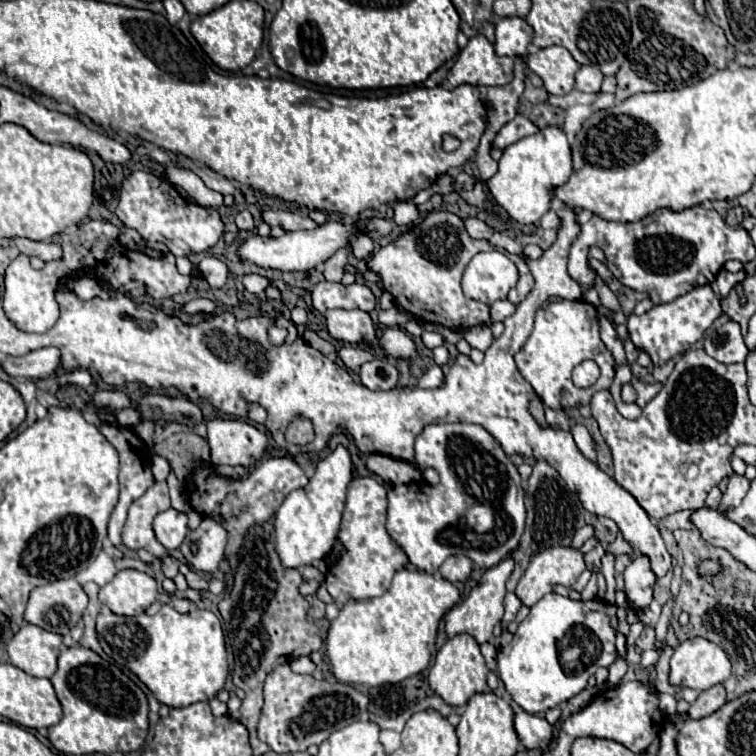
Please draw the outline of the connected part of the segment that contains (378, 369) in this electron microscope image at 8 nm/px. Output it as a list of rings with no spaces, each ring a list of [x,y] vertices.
[[[373,359],[361,367],[361,383],[373,391],[389,391],[397,385],[397,369],[387,359]]]

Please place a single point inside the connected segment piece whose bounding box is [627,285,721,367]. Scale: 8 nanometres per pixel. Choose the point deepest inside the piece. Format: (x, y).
(667, 330)

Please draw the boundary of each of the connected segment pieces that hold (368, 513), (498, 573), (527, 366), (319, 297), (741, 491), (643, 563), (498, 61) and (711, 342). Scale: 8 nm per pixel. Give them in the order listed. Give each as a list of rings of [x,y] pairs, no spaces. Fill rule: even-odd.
[[[373,477],[353,479],[347,489],[347,505],[337,537],[345,547],[345,553],[327,571],[327,587],[335,603],[347,603],[349,599],[379,597],[389,589],[389,581],[393,573],[409,563],[405,551],[387,533],[385,521],[387,521],[385,485]],[[393,561],[395,561],[395,569],[393,569]]]
[[[505,559],[505,561],[497,563],[495,567],[487,569],[483,573],[481,581],[477,583],[477,587],[473,587],[471,593],[445,615],[445,631],[447,631],[447,635],[453,637],[457,633],[469,633],[469,635],[473,635],[477,639],[477,643],[489,641],[491,635],[493,635],[493,627],[503,617],[503,597],[507,593],[505,585],[507,585],[507,579],[509,579],[511,573],[513,573],[513,561],[511,559]]]
[[[583,299],[549,301],[549,319],[547,319],[547,311],[539,309],[539,313],[535,315],[533,333],[529,335],[521,351],[515,355],[515,363],[519,367],[519,373],[533,385],[537,395],[551,409],[565,409],[565,405],[577,407],[577,403],[589,405],[593,393],[601,389],[609,389],[613,383],[611,379],[615,377],[613,355],[609,353],[609,349],[603,345],[599,337],[599,313],[591,303]],[[585,359],[595,361],[601,369],[601,377],[597,381],[595,391],[589,391],[589,389],[579,391],[571,381],[573,367]]]
[[[321,281],[311,291],[313,307],[321,313],[325,309],[361,309],[361,311],[373,311],[375,309],[375,295],[369,291],[365,283],[353,283],[353,285],[341,285],[341,283],[329,283]]]
[[[733,473],[733,475],[729,477],[729,485],[727,485],[727,491],[725,491],[725,495],[723,495],[723,501],[721,501],[721,505],[719,505],[717,509],[725,515],[727,507],[737,507],[737,505],[741,505],[741,501],[743,501],[743,497],[745,497],[747,491],[749,491],[749,485],[743,485],[743,475]]]
[[[637,553],[625,567],[625,593],[633,609],[645,609],[653,597],[653,585],[657,577],[651,569],[649,557]]]
[[[475,35],[469,39],[467,47],[459,51],[459,57],[451,71],[447,73],[447,81],[457,85],[507,85],[513,81],[513,59],[495,55],[493,45],[485,39],[485,35]]]
[[[731,319],[707,333],[705,351],[721,363],[741,363],[749,353],[749,349],[743,343],[739,323]]]

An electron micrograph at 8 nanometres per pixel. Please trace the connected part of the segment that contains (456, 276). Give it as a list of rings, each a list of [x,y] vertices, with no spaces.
[[[431,211],[419,225],[403,231],[379,251],[373,251],[367,259],[367,269],[379,275],[383,291],[393,295],[399,309],[421,321],[465,331],[475,325],[491,323],[489,307],[467,299],[461,291],[461,275],[479,251],[491,251],[491,243],[485,239],[471,239],[459,215],[449,211]]]

